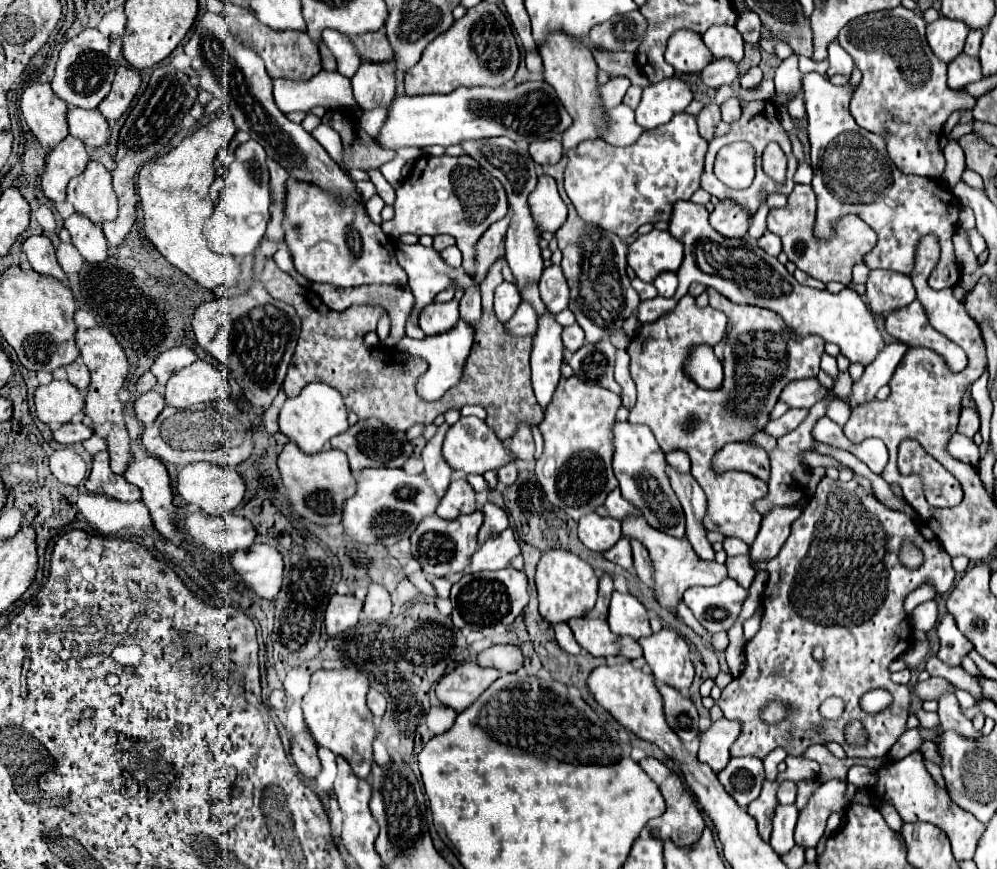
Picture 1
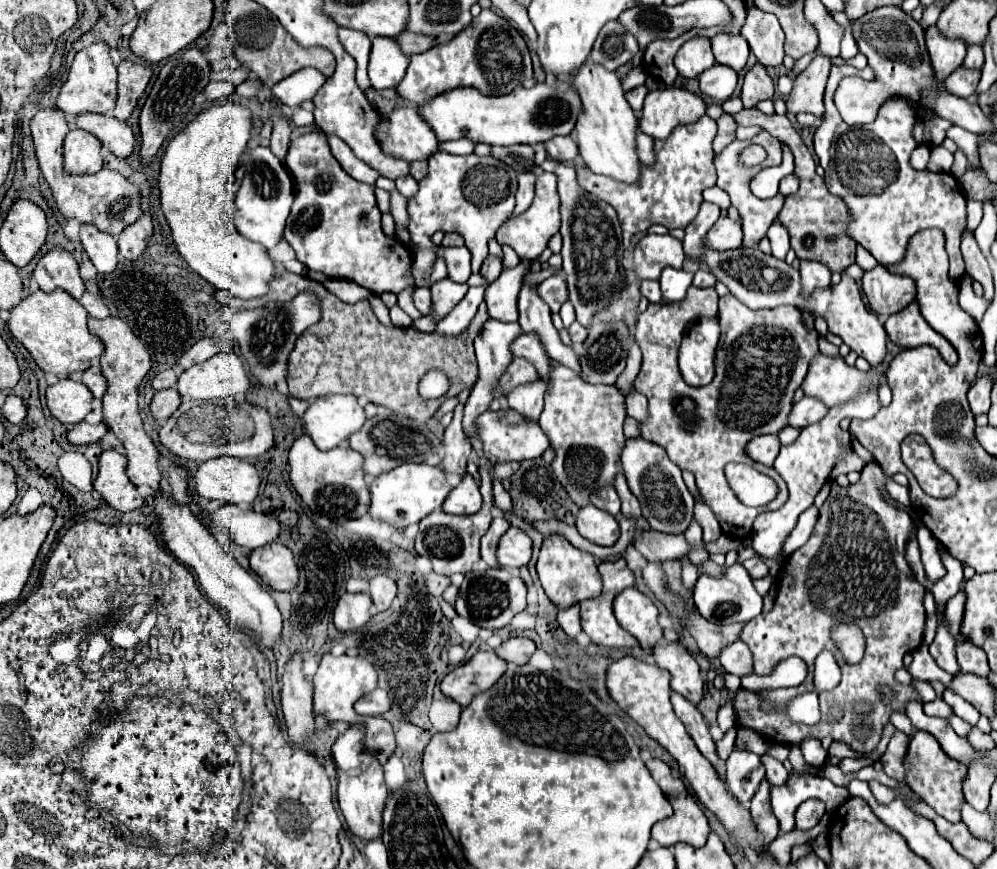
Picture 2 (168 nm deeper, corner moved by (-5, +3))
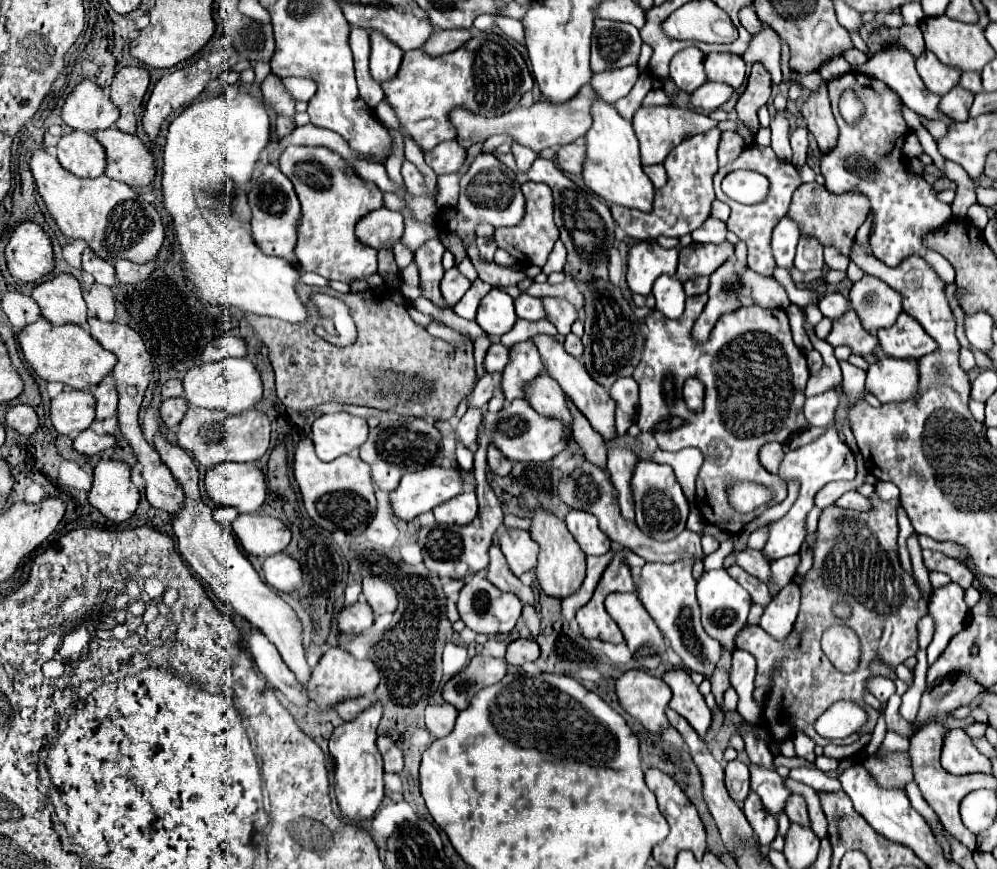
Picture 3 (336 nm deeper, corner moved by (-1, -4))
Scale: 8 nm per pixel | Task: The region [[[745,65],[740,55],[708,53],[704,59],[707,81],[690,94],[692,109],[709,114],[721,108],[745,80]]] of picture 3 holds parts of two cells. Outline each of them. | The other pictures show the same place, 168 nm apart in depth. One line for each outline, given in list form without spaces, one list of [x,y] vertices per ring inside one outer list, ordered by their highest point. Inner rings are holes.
[[[711,52],[704,59],[704,71],[708,81],[726,83],[735,89],[741,87],[746,77],[746,63],[740,55]]]
[[[706,81],[699,89],[690,94],[690,105],[698,112],[709,114],[721,108],[733,95],[733,88],[726,83]]]

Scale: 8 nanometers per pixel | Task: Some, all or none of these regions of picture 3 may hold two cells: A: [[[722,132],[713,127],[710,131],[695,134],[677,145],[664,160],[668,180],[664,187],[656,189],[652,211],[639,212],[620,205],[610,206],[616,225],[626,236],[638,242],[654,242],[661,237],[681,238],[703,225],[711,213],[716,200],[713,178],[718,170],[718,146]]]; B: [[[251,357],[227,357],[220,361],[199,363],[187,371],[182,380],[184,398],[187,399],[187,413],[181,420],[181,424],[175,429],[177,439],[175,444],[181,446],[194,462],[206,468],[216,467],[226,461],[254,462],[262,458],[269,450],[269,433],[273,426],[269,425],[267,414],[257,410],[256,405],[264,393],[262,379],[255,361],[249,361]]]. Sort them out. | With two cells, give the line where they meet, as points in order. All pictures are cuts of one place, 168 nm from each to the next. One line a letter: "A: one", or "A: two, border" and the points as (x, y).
A: one
B: two, border (255, 408), (246, 408), (233, 415), (200, 406), (192, 406), (187, 411)

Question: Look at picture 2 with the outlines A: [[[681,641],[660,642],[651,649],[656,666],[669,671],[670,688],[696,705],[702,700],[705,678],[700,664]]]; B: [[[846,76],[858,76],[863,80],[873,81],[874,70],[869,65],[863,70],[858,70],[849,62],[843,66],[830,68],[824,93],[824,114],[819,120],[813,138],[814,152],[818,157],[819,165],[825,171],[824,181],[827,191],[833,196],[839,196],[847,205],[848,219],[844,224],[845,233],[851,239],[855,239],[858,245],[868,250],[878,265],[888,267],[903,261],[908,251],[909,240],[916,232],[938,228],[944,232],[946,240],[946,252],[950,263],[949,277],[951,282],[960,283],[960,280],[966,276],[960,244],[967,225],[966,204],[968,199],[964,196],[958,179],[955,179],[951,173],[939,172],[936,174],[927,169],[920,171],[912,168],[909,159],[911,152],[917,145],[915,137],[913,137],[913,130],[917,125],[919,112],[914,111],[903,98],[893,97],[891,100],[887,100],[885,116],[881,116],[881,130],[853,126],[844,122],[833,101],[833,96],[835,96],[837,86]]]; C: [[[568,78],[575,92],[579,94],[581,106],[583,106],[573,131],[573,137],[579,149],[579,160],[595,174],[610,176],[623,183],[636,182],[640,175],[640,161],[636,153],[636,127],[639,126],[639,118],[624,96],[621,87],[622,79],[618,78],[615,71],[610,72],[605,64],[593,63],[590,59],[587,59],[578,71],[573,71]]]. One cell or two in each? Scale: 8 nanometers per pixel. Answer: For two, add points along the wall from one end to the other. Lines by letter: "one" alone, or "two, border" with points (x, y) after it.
A: one
B: one
C: one

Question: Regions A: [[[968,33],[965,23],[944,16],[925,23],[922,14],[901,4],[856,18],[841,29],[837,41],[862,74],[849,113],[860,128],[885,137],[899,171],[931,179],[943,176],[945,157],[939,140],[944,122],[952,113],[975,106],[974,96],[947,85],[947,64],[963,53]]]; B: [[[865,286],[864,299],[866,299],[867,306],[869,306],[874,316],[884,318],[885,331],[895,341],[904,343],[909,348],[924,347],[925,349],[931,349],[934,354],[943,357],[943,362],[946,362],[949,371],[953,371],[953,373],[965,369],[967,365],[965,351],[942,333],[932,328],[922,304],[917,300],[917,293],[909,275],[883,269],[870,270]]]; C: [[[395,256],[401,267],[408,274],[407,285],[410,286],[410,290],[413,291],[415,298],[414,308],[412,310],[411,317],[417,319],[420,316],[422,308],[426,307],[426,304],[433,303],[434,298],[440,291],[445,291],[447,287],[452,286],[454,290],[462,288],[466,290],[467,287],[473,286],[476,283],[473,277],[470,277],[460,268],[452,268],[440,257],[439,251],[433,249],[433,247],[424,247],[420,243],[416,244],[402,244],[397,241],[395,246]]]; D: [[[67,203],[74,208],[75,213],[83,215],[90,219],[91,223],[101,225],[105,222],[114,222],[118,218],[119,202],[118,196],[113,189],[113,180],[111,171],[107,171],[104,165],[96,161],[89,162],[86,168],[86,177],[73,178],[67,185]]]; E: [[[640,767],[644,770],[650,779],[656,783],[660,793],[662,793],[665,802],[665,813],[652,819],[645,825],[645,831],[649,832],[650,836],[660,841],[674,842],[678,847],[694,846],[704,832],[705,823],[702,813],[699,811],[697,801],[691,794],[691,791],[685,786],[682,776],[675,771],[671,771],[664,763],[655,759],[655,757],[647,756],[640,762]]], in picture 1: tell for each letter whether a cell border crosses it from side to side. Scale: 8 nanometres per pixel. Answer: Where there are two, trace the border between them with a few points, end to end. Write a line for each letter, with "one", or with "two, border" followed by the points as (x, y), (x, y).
A: two, border (927, 23), (925, 25), (927, 45), (946, 64)
B: two, border (916, 300), (900, 308), (895, 308), (883, 317)
C: one
D: one
E: one

